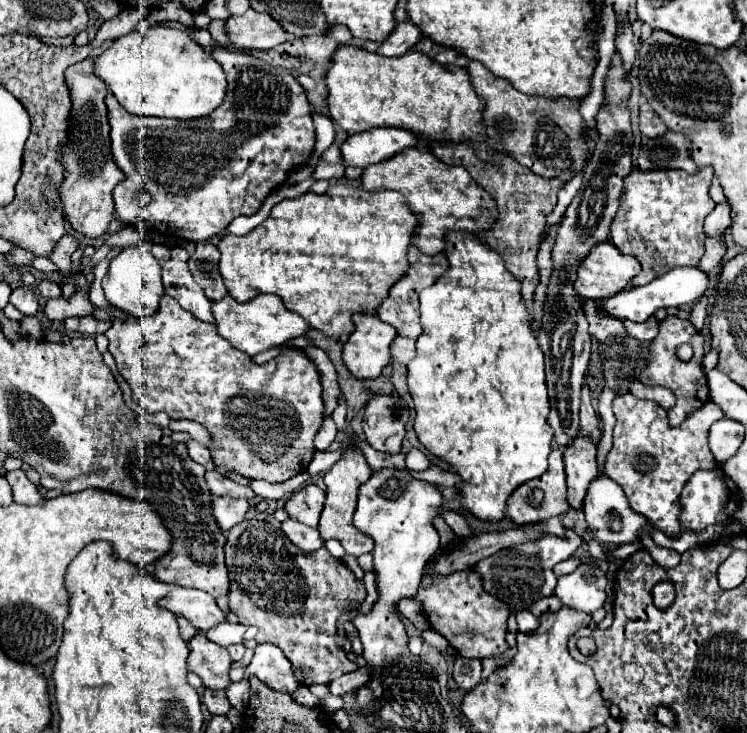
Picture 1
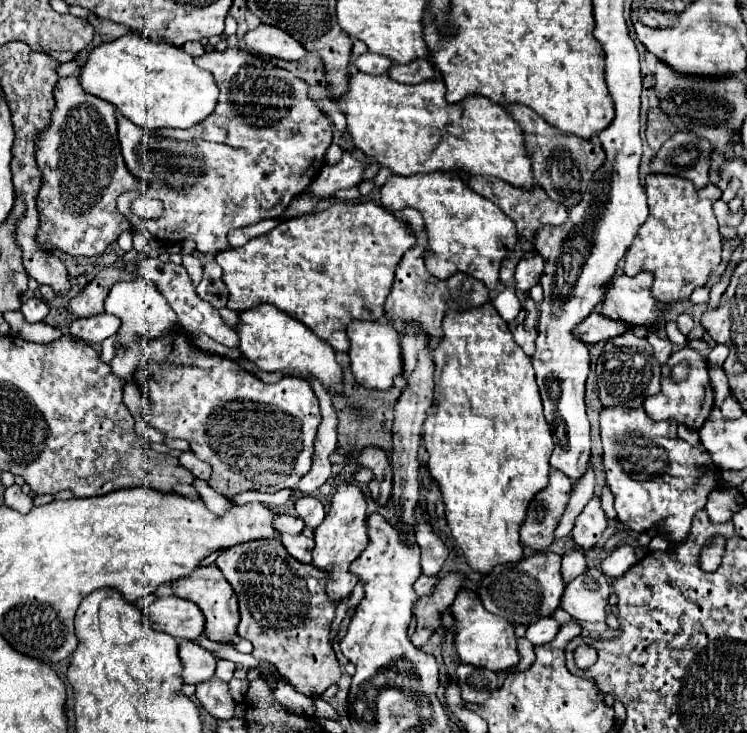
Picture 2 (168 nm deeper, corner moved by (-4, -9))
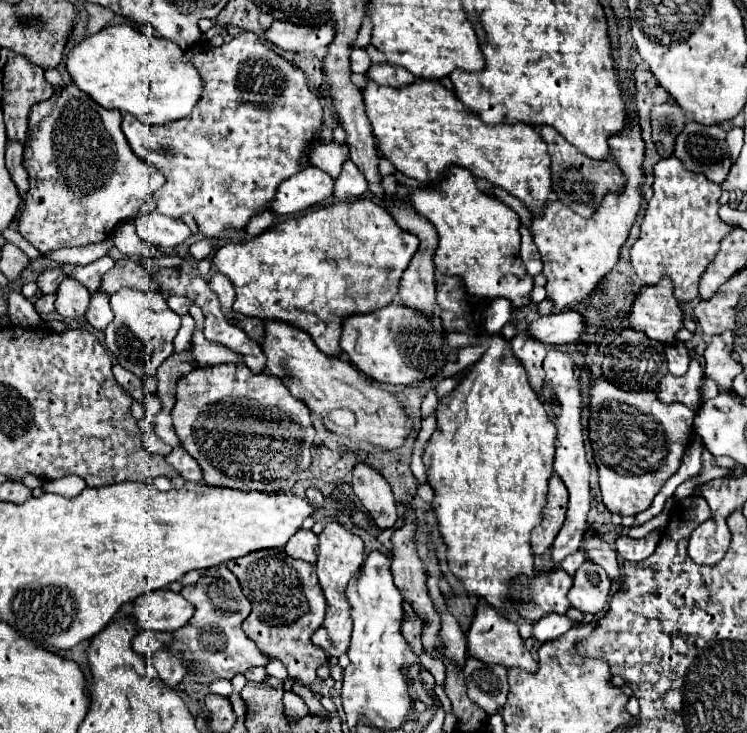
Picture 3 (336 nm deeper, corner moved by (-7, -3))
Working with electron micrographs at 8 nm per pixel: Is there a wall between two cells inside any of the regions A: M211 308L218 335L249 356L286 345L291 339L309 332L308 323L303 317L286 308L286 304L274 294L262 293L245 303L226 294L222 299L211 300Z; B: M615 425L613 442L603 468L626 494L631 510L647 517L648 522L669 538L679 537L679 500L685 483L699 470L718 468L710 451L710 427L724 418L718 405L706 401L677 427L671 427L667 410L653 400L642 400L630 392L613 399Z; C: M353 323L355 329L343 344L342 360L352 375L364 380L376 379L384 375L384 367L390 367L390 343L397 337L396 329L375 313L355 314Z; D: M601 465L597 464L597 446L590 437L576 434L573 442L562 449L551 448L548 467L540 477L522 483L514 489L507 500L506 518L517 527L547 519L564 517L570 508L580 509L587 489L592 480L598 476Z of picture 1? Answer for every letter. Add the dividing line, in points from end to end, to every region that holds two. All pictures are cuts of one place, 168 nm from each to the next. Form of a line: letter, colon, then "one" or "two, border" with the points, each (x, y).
A: one
B: one
C: one
D: two, border (562, 449), (566, 497), (571, 507)

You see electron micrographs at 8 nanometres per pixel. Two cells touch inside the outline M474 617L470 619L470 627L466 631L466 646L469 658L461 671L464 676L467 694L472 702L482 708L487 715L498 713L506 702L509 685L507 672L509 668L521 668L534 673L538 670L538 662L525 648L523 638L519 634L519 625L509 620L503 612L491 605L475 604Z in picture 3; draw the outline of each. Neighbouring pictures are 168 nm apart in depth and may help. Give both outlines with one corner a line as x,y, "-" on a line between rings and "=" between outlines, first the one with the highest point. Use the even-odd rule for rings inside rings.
475,604
474,617
470,619
470,627
466,631
466,646
469,657
478,658
486,664
499,664
505,668
521,668
524,671
534,673
538,670
538,662
531,656
531,652
525,648
523,638
519,634
519,625
509,620
503,612
491,605
479,606
=
466,658
461,673
467,694
487,715
498,713
506,702
509,691
507,672
505,666
486,664
478,658

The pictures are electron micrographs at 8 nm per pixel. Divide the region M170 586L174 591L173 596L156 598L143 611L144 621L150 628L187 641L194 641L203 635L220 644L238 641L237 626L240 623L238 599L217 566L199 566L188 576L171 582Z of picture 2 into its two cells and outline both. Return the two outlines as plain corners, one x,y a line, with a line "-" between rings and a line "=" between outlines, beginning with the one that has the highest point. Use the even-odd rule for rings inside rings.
215,565
199,566
193,572
170,583
174,595
186,601
194,602
205,617
206,638
220,644
231,644
238,641
237,626
240,623
239,603
234,590
222,572
=
178,596
156,598
143,611
147,625
176,639
194,641
205,634
205,617
200,608

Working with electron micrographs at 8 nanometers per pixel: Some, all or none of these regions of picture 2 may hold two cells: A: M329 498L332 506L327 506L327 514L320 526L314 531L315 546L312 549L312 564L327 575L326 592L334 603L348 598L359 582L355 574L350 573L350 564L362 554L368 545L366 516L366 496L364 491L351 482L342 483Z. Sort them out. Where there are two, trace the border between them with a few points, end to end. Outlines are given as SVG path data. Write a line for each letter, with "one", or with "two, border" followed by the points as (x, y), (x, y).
A: one

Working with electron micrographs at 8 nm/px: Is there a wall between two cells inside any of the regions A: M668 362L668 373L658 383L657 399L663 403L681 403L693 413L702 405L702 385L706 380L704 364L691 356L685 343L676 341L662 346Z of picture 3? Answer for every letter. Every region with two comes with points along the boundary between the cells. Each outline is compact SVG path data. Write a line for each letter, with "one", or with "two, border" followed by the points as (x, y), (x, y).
A: two, border (692, 356), (687, 369), (681, 375), (677, 376), (668, 373)

